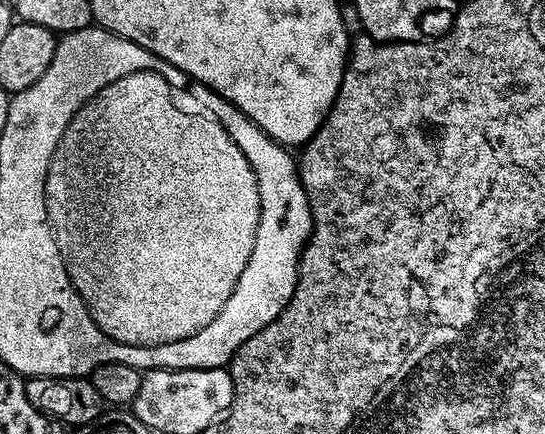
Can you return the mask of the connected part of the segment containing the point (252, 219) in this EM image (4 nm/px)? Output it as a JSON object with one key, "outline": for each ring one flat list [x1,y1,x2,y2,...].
{"outline":[[153,71,130,73,106,85,89,103,82,104,62,133,52,154,44,186,48,224,52,227,74,289,80,294,82,301,88,306,90,317,106,337,135,347,153,347,166,345,170,341,182,341,182,337,190,337,198,333,198,329,210,325,210,321,218,317,222,305,230,301,230,293,234,293,234,285,238,285,238,277,242,277,242,269,246,269,250,253,254,253,254,237,258,233,260,198,258,181,254,177,254,169,250,169,250,161,246,161,242,149,234,145,230,133,222,129,215,117,208,113,195,115,192,111,183,111,172,98,174,92,171,85]]}

